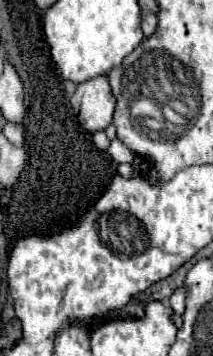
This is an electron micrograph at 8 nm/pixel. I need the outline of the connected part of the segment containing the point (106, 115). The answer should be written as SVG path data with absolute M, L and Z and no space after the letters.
M96 76L78 84L74 96L70 98L72 110L78 116L78 122L88 132L104 130L112 122L114 114L114 96L106 76Z

